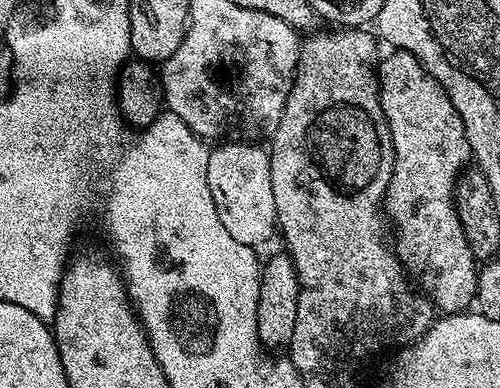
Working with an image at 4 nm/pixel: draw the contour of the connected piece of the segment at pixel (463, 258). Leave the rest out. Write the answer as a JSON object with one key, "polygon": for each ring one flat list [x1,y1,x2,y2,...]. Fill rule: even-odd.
{"polygon":[[394,49,385,57,386,54,381,58,376,72,380,82,378,98,386,121,390,124,394,144,394,174,384,202,385,212,392,218,392,248,398,254,403,269,417,282,420,289,422,284,421,292,433,301,435,310,443,314,460,313,475,304,480,268,468,239,465,238,464,227,461,226,457,207,454,205,458,178,472,161,466,128,456,107,452,107,452,99,448,99,444,87,436,83,434,76,411,53]]}

